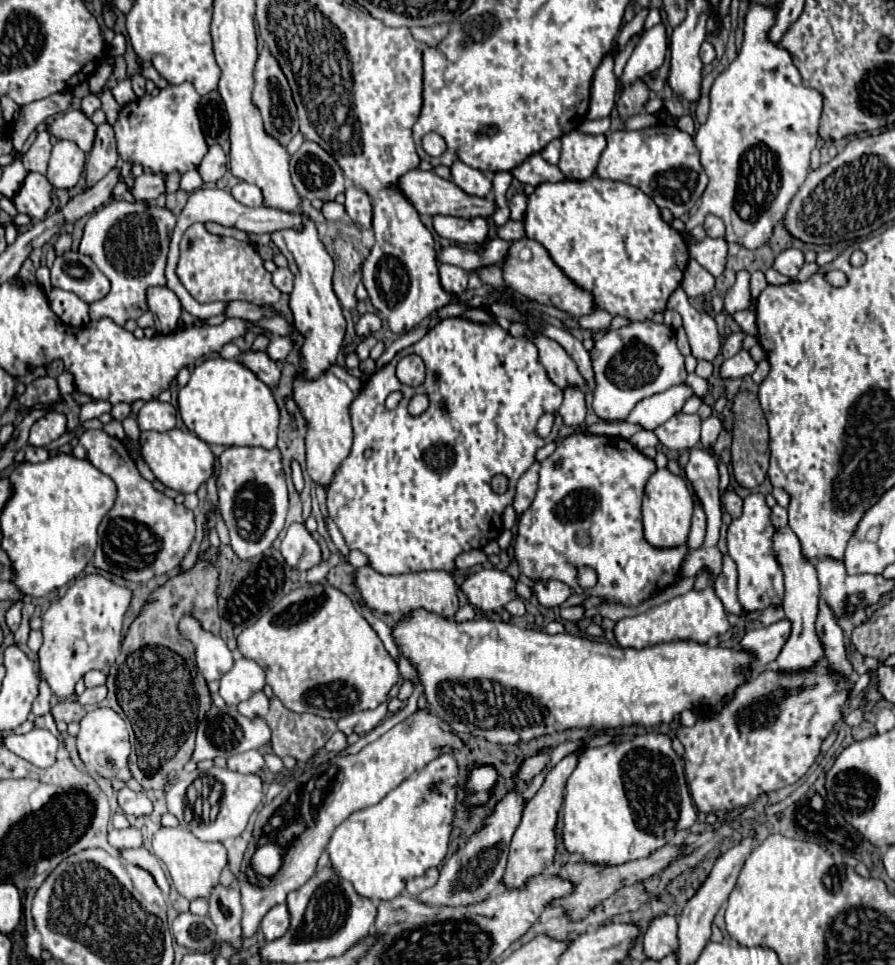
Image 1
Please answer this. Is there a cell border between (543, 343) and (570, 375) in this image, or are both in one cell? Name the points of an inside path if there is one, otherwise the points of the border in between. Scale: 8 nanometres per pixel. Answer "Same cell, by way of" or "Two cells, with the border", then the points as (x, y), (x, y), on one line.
Same cell, by way of (570, 365)

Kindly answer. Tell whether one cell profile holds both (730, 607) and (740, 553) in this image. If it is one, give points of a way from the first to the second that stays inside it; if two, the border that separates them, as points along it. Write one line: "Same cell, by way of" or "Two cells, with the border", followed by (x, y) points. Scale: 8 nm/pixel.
Two cells, with the border (728, 554), (731, 556), (731, 559), (733, 559), (734, 564), (736, 564), (737, 566), (738, 600), (741, 604), (741, 607), (743, 608), (745, 615)

